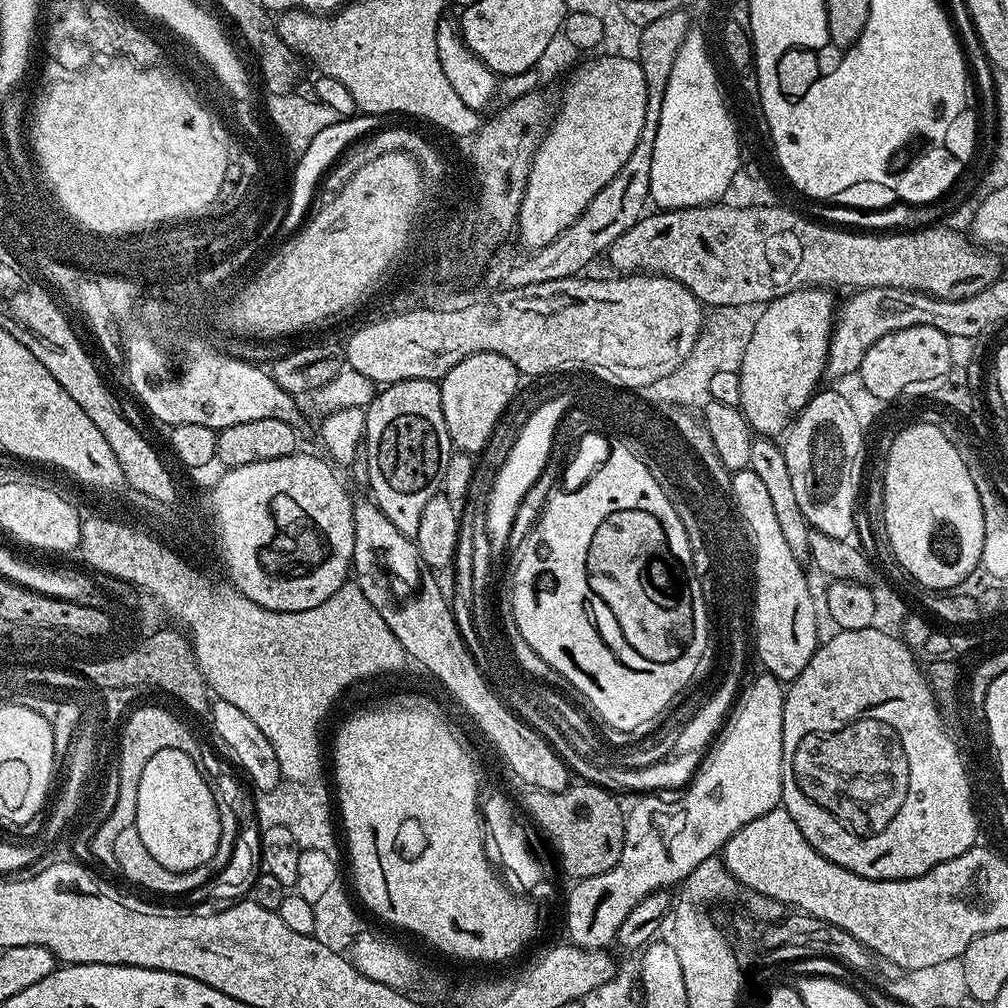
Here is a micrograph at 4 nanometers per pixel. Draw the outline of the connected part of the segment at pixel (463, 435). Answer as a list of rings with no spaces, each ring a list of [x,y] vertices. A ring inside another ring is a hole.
[[[474,354],[451,368],[439,385],[442,414],[446,418],[446,430],[452,439],[453,449],[465,454],[479,454],[486,446],[502,410],[506,410],[521,384],[521,373],[510,361],[502,358],[502,354]]]

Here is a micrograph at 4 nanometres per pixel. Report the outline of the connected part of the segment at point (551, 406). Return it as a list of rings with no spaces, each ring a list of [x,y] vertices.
[[[555,396],[542,406],[538,406],[538,410],[534,410],[534,414],[530,414],[526,426],[522,426],[522,430],[506,458],[502,470],[498,470],[498,474],[494,478],[488,495],[488,505],[484,511],[489,546],[493,553],[498,554],[508,548],[510,530],[513,529],[514,516],[518,511],[518,506],[521,505],[522,498],[526,497],[526,492],[534,486],[549,462],[552,440],[558,436],[557,426],[562,414],[566,411],[565,404],[568,404],[568,399]]]

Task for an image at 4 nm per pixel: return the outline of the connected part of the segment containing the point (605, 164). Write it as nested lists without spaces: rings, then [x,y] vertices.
[[[607,54],[601,57],[601,60],[592,60],[589,64],[581,63],[571,73],[572,81],[565,86],[564,93],[559,93],[558,107],[552,123],[546,129],[541,144],[536,146],[515,226],[515,231],[520,232],[520,240],[528,250],[554,242],[554,238],[558,238],[558,234],[562,234],[566,226],[573,224],[584,213],[586,206],[590,206],[598,190],[602,190],[606,182],[610,182],[610,178],[618,174],[618,170],[622,170],[622,165],[626,158],[630,158],[630,153],[638,142],[638,134],[642,131],[642,122],[645,120],[647,100],[646,78],[642,66],[637,59]]]

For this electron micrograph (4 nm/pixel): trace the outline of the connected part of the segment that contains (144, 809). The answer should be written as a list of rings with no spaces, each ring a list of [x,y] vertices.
[[[179,746],[170,750],[158,750],[158,754],[154,754],[150,762],[146,762],[146,770],[142,770],[142,782],[138,782],[136,805],[138,814],[134,827],[138,830],[142,846],[150,850],[150,858],[154,858],[158,866],[175,872],[189,872],[215,861],[216,851],[222,842],[220,830],[222,809],[216,803],[216,796],[206,782],[201,765],[193,760],[189,753],[182,751]]]

